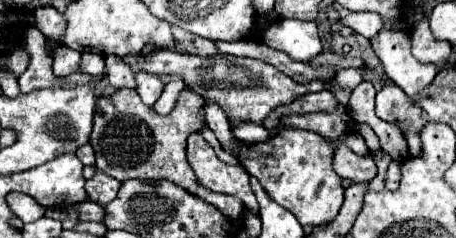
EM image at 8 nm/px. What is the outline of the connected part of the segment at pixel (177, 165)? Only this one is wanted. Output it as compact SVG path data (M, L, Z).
M117 90L109 98L97 98L97 114L93 120L91 132L91 146L95 150L97 168L119 182L129 178L143 178L143 180L161 180L167 178L191 194L201 196L205 202L213 204L221 210L221 214L229 220L239 220L243 206L241 200L225 194L215 194L201 188L195 180L195 174L185 158L185 146L189 132L201 128L199 108L203 106L203 98L191 90L183 90L177 100L177 106L171 114L161 116L153 108L143 106L139 94L135 90Z

